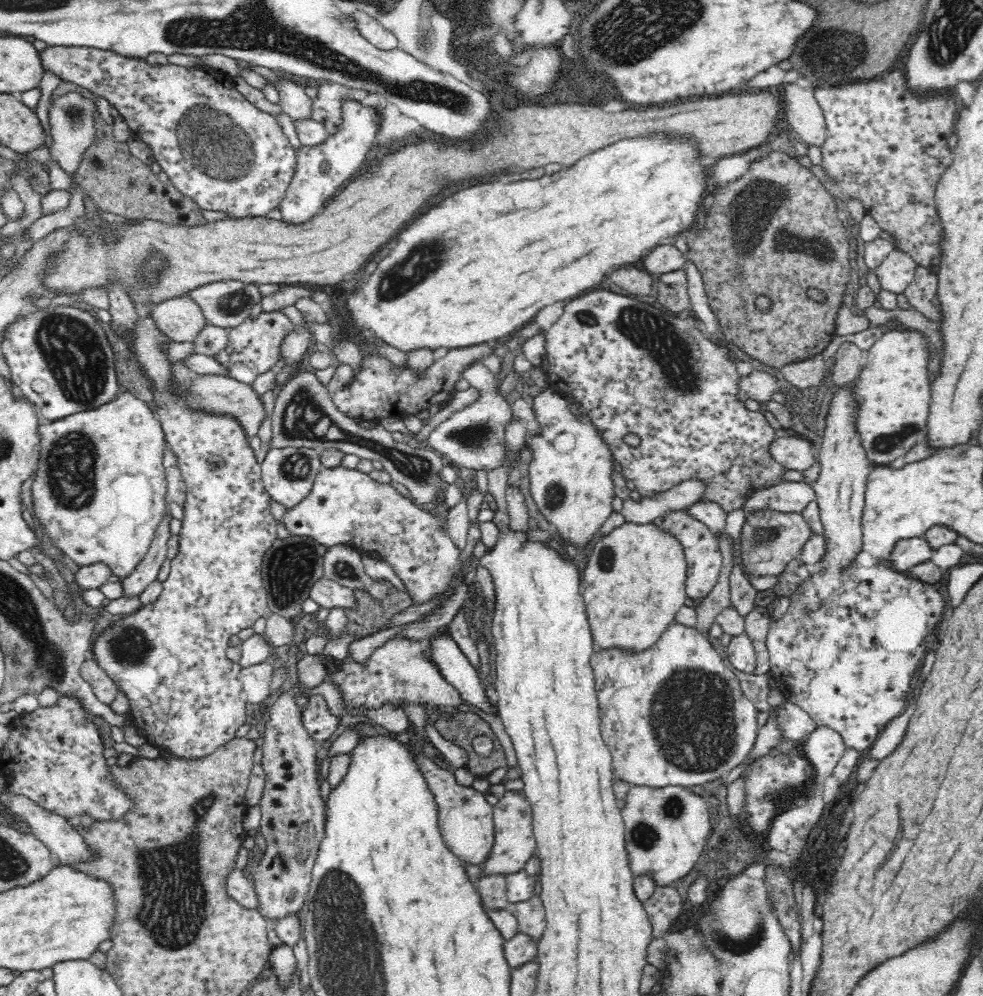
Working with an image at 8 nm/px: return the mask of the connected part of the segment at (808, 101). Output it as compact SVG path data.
M786 86L786 92L783 94L786 94L786 115L793 134L801 142L821 148L827 142L827 130L811 89Z

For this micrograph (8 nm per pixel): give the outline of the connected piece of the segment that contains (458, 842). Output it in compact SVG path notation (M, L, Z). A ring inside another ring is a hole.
M429 757L421 758L421 768L439 807L439 825L443 842L464 864L483 866L495 846L495 816L493 806L484 793L476 792L456 780L451 769L443 768Z

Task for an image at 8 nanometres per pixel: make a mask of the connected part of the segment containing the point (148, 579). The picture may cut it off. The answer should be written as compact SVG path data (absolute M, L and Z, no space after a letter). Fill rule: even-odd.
M168 513L161 527L157 530L152 544L141 564L130 574L120 579L120 598L122 600L136 600L140 594L156 582L157 576L161 572L162 564L166 560L166 542L170 537L168 522L172 519Z

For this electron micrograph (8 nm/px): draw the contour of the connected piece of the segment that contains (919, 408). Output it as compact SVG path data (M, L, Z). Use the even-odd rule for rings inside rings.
M892 330L882 335L866 354L866 366L858 379L862 406L862 414L857 421L858 432L870 461L887 465L905 455L930 432L929 416L933 403L930 362L934 350L922 331Z

